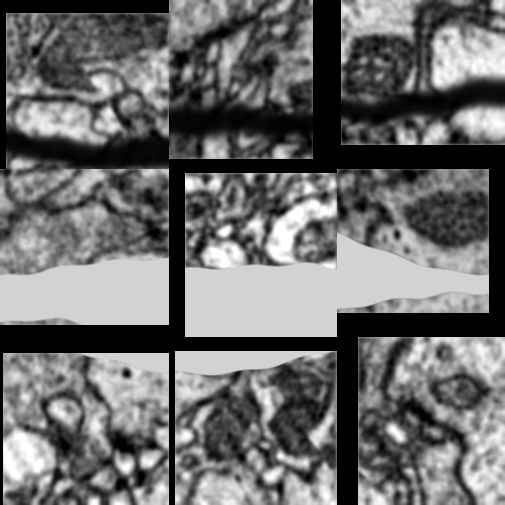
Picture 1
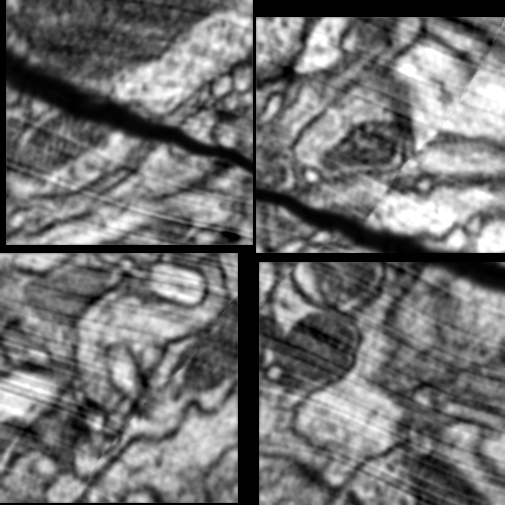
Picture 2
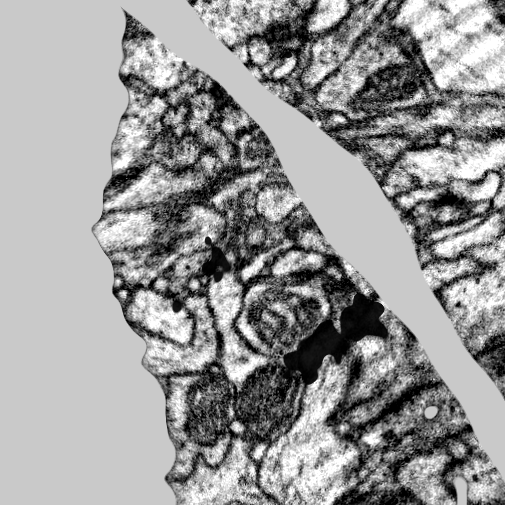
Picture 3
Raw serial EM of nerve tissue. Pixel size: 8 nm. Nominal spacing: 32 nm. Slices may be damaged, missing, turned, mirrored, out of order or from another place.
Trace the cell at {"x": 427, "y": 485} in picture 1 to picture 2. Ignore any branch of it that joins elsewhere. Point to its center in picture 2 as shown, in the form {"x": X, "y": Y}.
{"x": 458, "y": 443}

